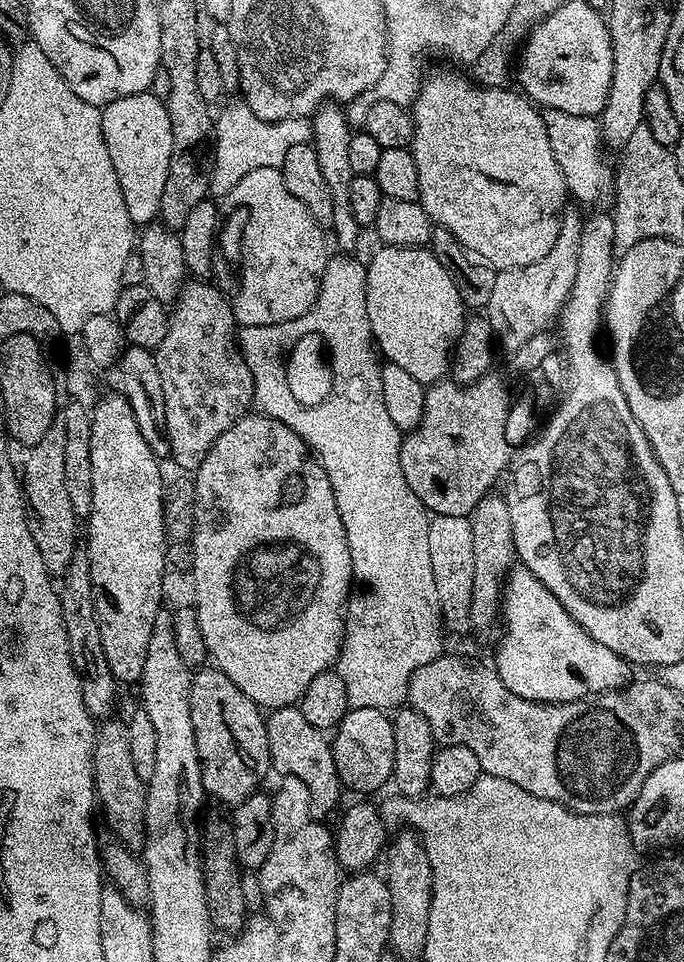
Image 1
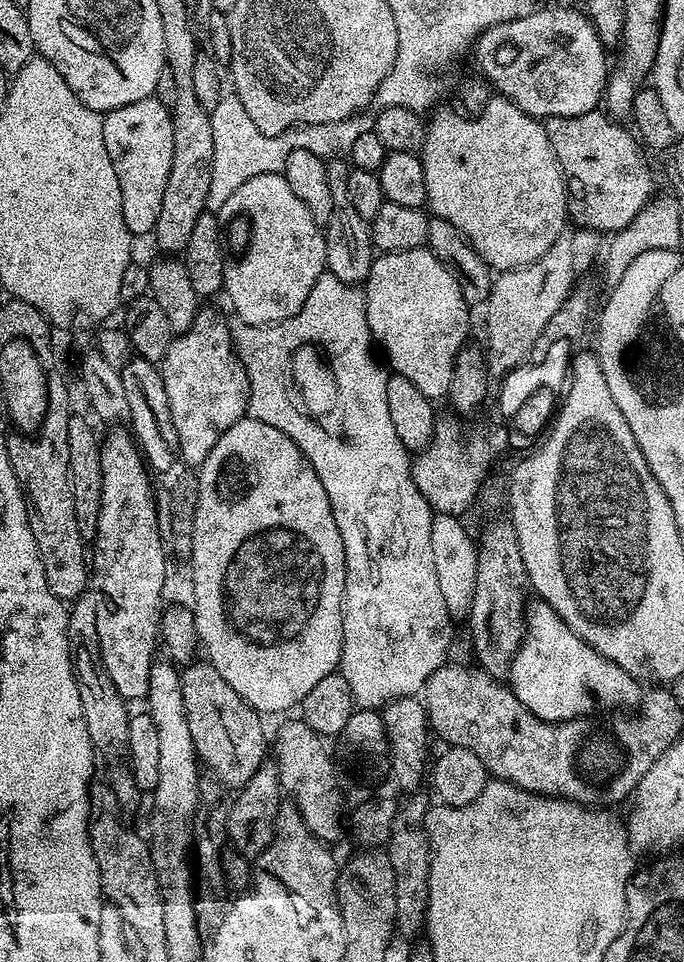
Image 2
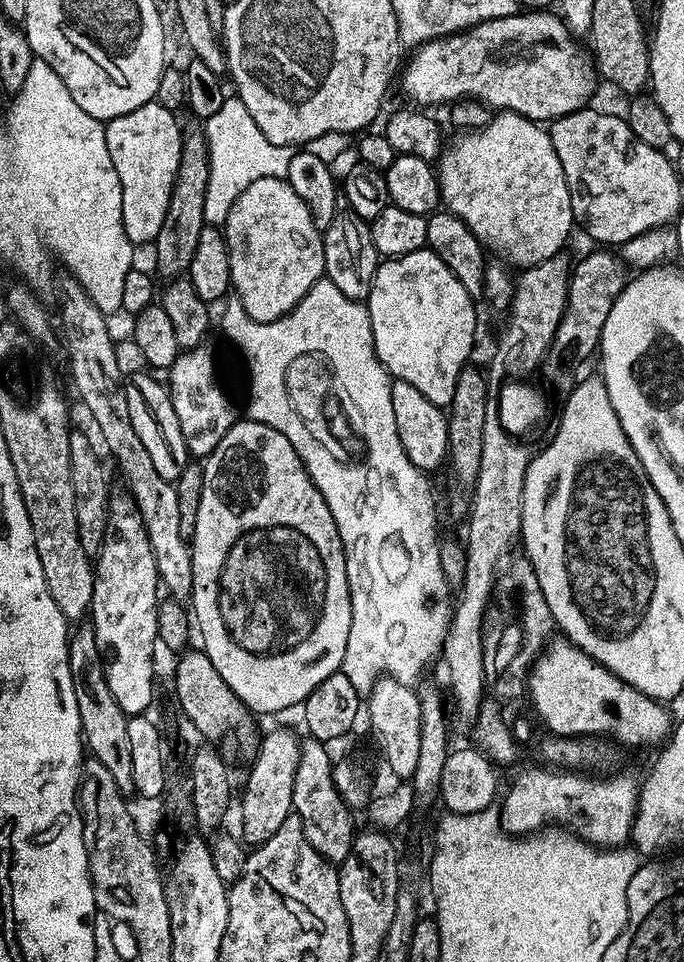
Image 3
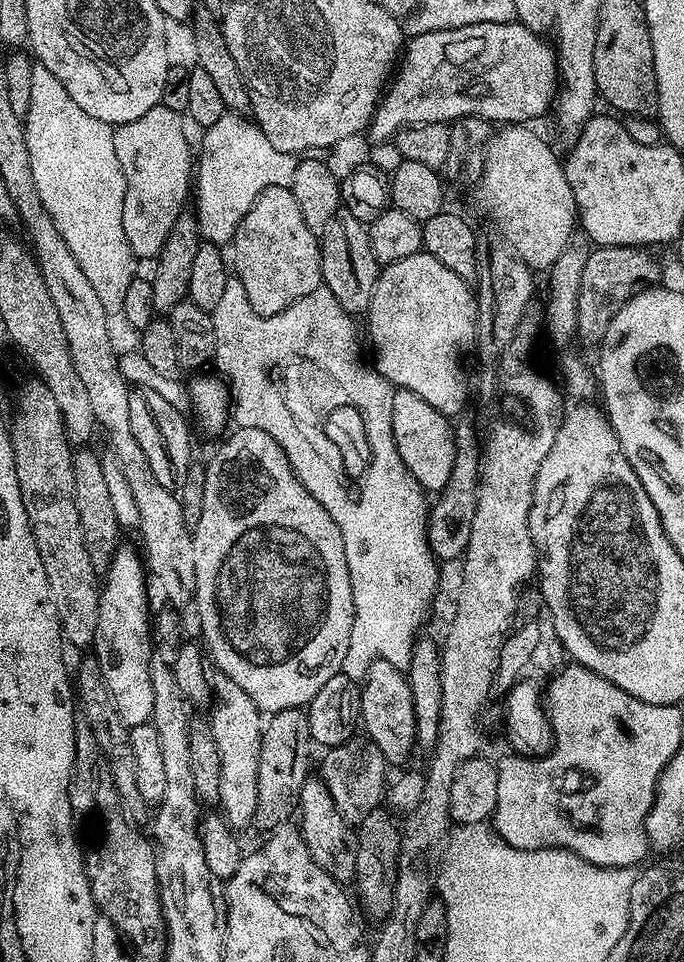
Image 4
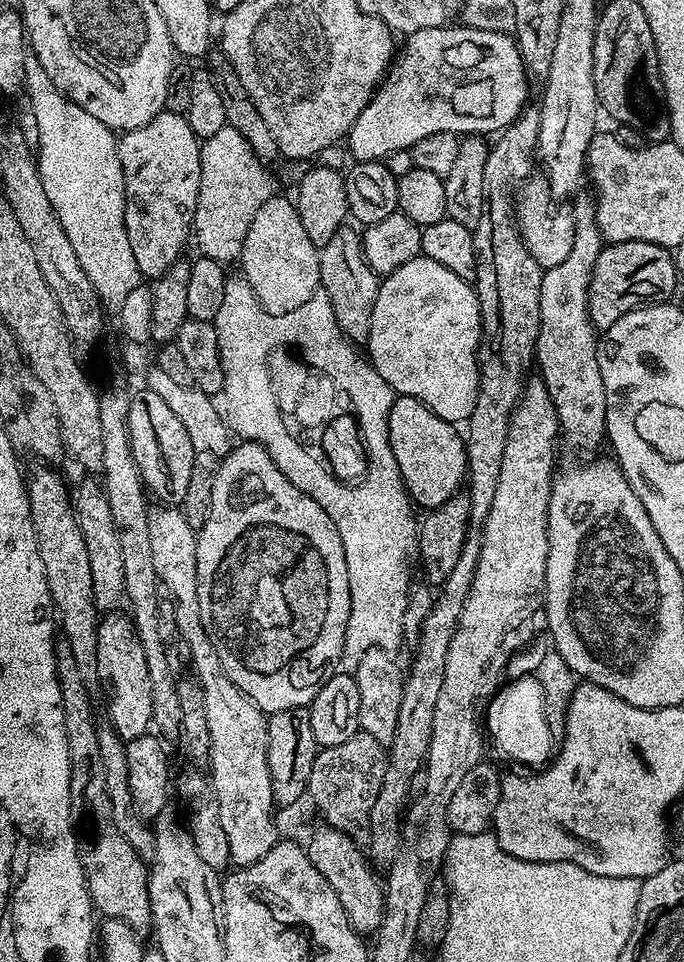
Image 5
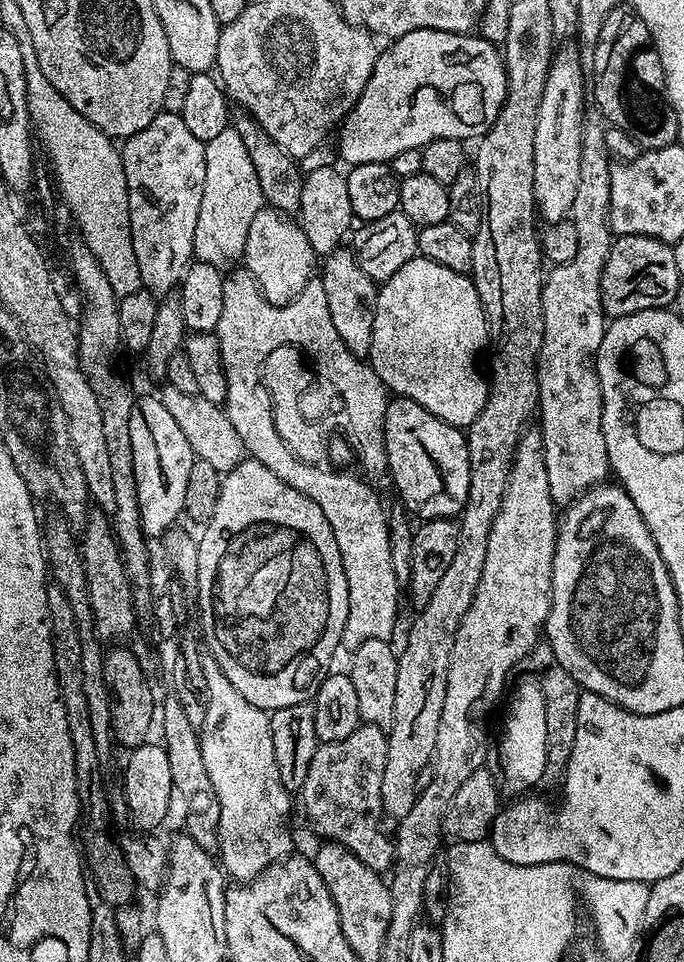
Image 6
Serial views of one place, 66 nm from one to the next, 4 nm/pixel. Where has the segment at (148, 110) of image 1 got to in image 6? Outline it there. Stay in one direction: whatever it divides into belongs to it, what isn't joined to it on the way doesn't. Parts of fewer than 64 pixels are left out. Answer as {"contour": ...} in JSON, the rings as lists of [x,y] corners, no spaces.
{"contour":[[[161,111],[138,134],[127,137],[120,148],[122,166],[126,174],[129,194],[130,234],[133,236],[134,255],[138,258],[142,288],[157,298],[175,293],[184,279],[189,264],[193,263],[195,226],[202,205],[202,188],[206,179],[205,141],[194,138],[178,113]]]}

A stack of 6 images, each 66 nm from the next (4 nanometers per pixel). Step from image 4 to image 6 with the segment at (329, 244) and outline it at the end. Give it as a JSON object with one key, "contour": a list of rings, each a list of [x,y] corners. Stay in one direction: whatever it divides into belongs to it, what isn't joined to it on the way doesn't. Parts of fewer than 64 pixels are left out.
{"contour":[[[341,246],[335,252],[329,252],[323,257],[322,271],[318,279],[326,290],[326,306],[330,306],[330,318],[334,321],[334,330],[338,330],[338,338],[346,342],[346,346],[354,355],[367,357],[374,338],[377,281],[371,280],[366,270],[358,266],[356,254],[348,246]]]}

